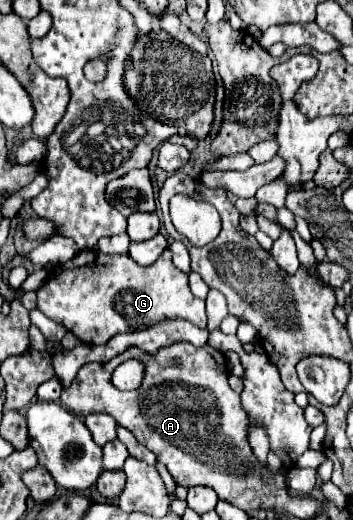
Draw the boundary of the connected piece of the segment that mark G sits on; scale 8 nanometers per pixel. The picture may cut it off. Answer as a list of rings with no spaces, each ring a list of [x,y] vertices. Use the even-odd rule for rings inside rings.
[[[97,249],[79,251],[73,259],[69,259],[63,265],[57,265],[43,289],[37,291],[37,307],[55,323],[63,325],[67,331],[71,331],[79,341],[87,345],[105,345],[113,335],[117,333],[131,333],[147,329],[163,319],[185,319],[199,329],[205,329],[207,315],[205,315],[205,301],[197,299],[189,291],[187,273],[179,271],[171,261],[171,251],[165,249],[163,255],[149,267],[137,265],[129,255],[105,255]]]

